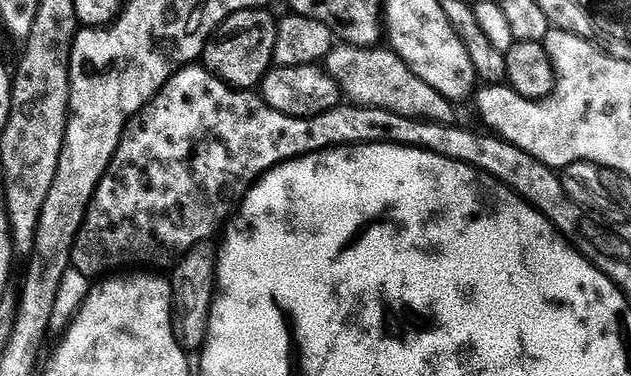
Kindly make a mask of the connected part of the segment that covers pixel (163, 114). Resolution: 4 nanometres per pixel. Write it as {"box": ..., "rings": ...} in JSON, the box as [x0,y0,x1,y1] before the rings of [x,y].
{"box":[72,67,502,279],"rings":[[[183,67],[179,69],[177,73],[173,73],[168,79],[168,83],[164,83],[162,90],[126,124],[126,130],[122,136],[120,147],[116,151],[116,155],[112,159],[108,171],[102,176],[100,183],[96,187],[94,197],[90,201],[90,207],[86,210],[84,223],[78,232],[78,238],[74,241],[74,251],[72,254],[73,268],[80,270],[85,277],[98,279],[103,275],[110,275],[115,271],[121,270],[118,269],[121,265],[150,267],[146,265],[168,264],[167,266],[169,266],[171,263],[177,262],[178,258],[181,257],[183,253],[187,253],[194,245],[209,242],[211,240],[210,236],[212,236],[218,228],[219,232],[219,230],[227,224],[228,218],[235,212],[236,206],[241,202],[242,198],[250,192],[251,185],[253,185],[259,177],[269,173],[275,165],[283,165],[285,161],[295,161],[297,157],[305,157],[308,153],[318,153],[321,149],[341,147],[343,145],[409,145],[412,149],[428,149],[431,153],[438,153],[441,157],[463,161],[472,167],[476,167],[481,173],[487,173],[488,175],[498,178],[502,170],[501,136],[491,135],[486,131],[473,133],[470,129],[461,129],[458,125],[450,124],[451,123],[447,123],[446,121],[427,121],[420,117],[405,117],[404,115],[396,115],[392,111],[373,109],[372,107],[364,107],[363,105],[355,105],[353,103],[339,104],[337,109],[307,120],[305,117],[284,115],[280,111],[268,107],[268,103],[262,100],[257,92],[235,89],[233,85],[228,85],[218,77],[215,77],[213,73],[209,73],[205,67]]]}

